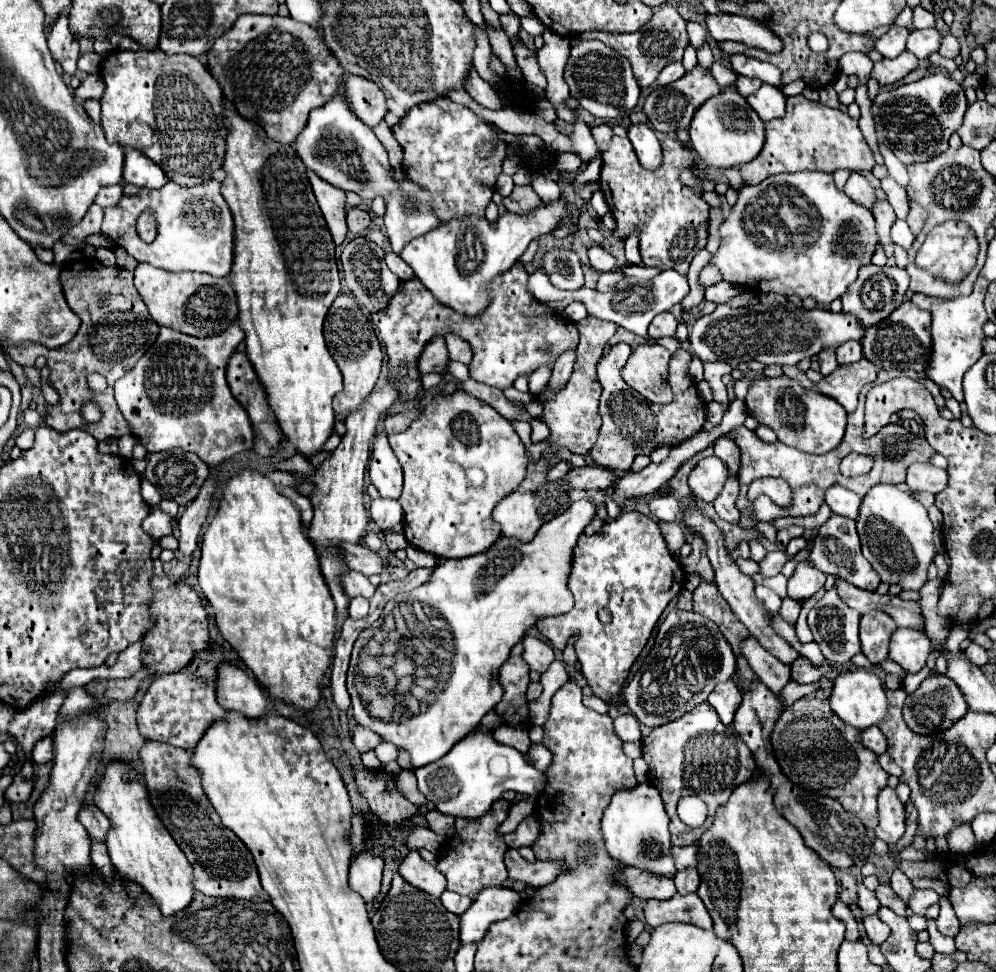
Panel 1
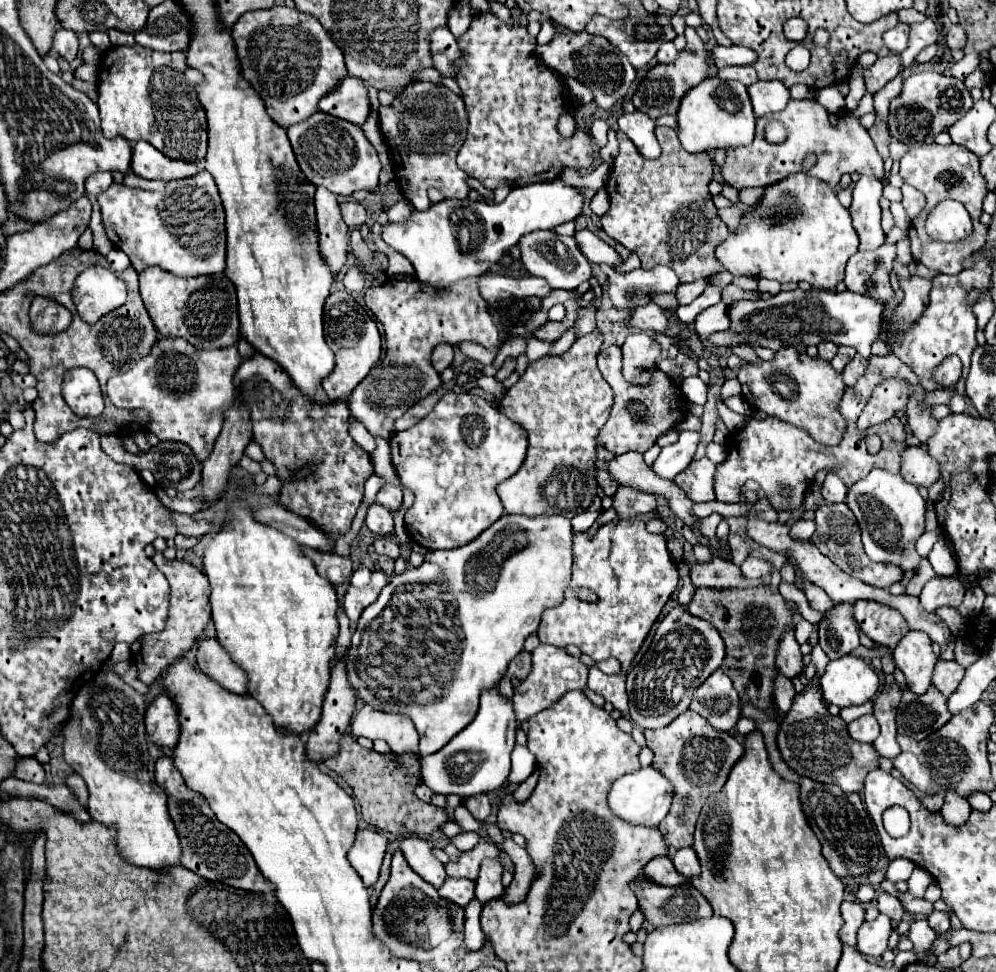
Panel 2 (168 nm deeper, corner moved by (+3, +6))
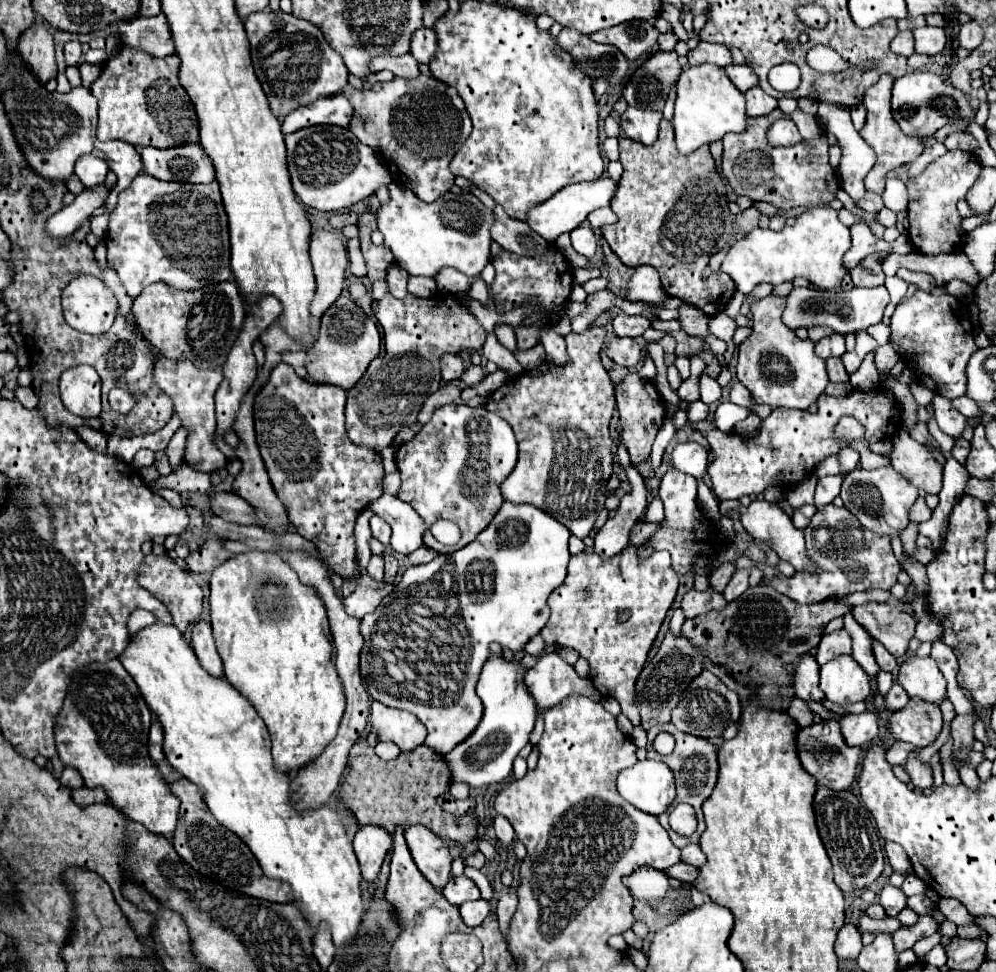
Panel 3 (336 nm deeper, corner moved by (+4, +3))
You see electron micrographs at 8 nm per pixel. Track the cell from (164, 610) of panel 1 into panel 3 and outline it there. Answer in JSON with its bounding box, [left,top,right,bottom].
[139,553,203,633]

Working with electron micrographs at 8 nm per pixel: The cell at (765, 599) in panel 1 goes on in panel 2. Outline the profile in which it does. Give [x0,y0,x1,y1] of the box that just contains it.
[690,558,762,588]

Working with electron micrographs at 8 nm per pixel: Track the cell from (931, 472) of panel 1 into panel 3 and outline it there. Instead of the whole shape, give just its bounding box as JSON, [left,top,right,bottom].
[889,429,943,495]

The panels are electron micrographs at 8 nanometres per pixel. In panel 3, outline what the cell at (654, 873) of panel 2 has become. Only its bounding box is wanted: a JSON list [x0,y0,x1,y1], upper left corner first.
[665,863,697,883]

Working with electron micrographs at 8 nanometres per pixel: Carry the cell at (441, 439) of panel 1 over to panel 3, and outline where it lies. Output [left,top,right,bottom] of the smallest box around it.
[395,403,517,553]

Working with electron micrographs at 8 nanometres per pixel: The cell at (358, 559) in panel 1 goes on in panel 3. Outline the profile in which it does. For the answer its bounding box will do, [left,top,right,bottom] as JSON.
[211,493,261,525]

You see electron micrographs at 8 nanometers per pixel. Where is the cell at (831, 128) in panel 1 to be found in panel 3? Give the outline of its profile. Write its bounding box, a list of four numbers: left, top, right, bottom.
[721,109,841,209]

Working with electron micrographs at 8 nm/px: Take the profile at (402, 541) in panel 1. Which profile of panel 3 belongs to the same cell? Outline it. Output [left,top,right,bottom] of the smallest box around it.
[383,553,399,583]

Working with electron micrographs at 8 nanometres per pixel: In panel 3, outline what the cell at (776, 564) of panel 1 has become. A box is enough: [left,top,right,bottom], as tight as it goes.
[723,563,757,601]

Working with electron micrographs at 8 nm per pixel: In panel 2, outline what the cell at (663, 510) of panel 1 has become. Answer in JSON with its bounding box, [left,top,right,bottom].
[612,486,656,518]

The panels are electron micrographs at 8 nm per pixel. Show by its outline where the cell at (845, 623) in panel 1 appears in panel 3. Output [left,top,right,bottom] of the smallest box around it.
[815,629,853,665]

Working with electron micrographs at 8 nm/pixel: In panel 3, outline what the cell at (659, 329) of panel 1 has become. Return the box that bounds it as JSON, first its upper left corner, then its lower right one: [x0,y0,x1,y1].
[613,315,651,337]

